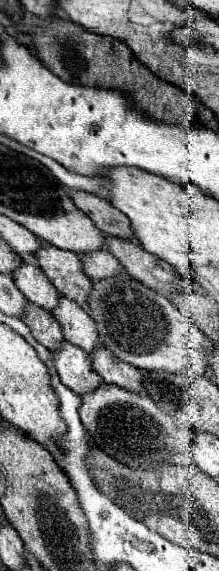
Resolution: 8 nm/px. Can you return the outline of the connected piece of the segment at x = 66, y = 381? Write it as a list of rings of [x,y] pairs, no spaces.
[[[64,342],[58,352],[52,352],[52,356],[62,384],[78,396],[92,392],[104,384],[92,368],[92,358],[84,350],[78,350],[74,344]]]

